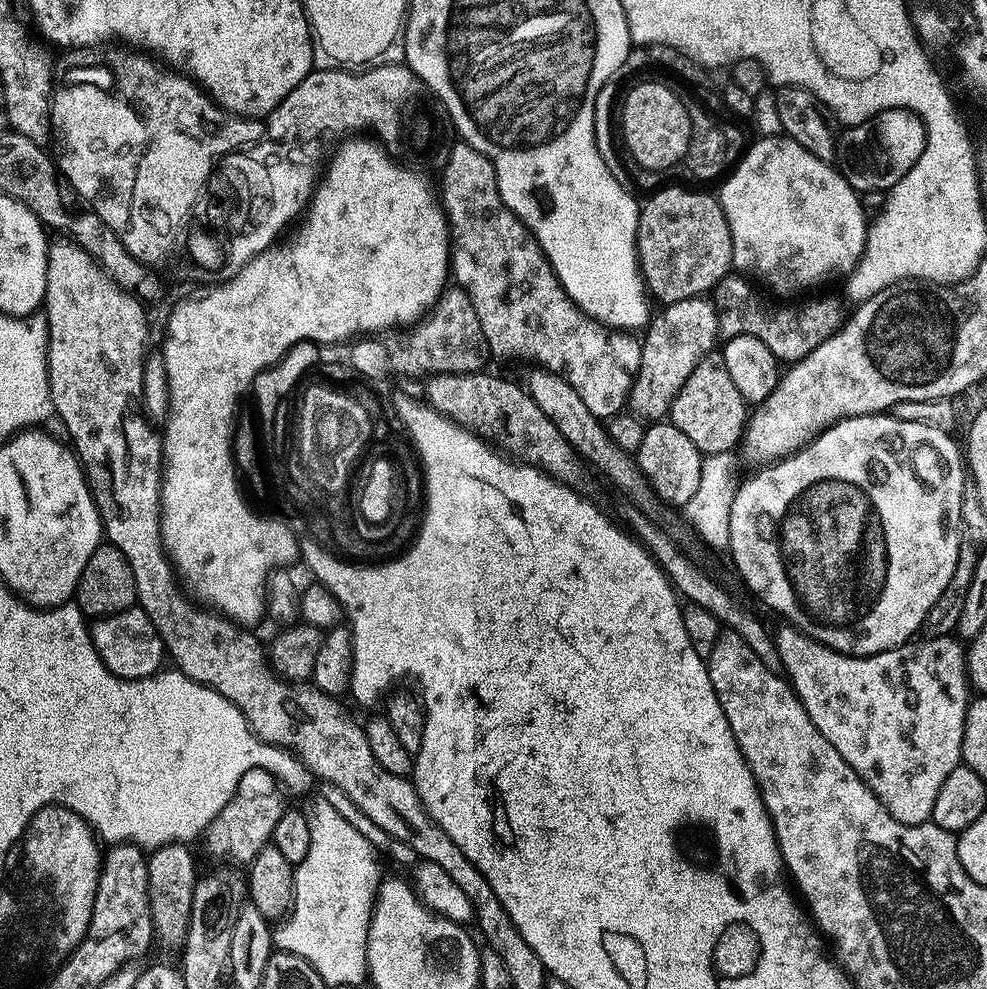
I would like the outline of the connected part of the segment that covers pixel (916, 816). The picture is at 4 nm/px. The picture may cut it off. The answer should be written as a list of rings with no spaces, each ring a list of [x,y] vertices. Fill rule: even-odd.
[[[783,627],[774,632],[776,648],[787,679],[792,685],[792,690],[802,702],[804,709],[810,714],[814,726],[823,734],[826,742],[830,742],[830,746],[834,746],[838,750],[838,754],[842,754],[842,758],[856,771],[860,781],[876,795],[878,802],[895,820],[907,825],[925,823],[931,817],[934,810],[934,798],[938,798],[938,790],[942,790],[942,782],[946,782],[946,774],[950,774],[950,770],[954,770],[961,763],[960,747],[964,737],[964,715],[968,712],[970,703],[970,695],[968,696],[970,680],[966,675],[965,653],[962,648],[959,648],[961,645],[955,639],[947,636],[935,636],[925,639],[926,642],[922,644],[909,642],[901,644],[899,648],[879,652],[874,656],[843,656],[825,647],[824,644],[818,643],[817,640],[810,639],[803,632],[799,632],[797,628]]]

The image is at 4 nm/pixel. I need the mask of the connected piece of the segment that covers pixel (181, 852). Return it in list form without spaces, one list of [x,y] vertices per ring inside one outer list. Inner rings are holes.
[[[173,842],[157,847],[147,857],[147,919],[155,943],[157,940],[164,948],[183,949],[188,936],[194,877],[192,878],[192,856],[182,845],[183,843]]]

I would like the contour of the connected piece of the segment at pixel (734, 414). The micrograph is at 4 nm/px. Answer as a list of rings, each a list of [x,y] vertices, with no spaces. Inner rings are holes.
[[[713,350],[698,362],[698,366],[694,366],[694,370],[690,370],[690,378],[686,378],[676,401],[672,403],[670,423],[678,426],[678,430],[698,446],[700,453],[713,456],[732,452],[743,441],[749,417],[749,405],[742,394],[738,394],[738,386],[734,386],[734,378],[730,378],[730,370],[726,370],[723,355]]]

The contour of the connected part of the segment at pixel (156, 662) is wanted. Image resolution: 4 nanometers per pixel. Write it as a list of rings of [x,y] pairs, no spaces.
[[[139,606],[123,608],[120,612],[101,615],[90,624],[90,637],[94,650],[115,676],[124,680],[140,680],[161,671],[160,659],[165,659],[164,641],[156,632],[148,615]]]

